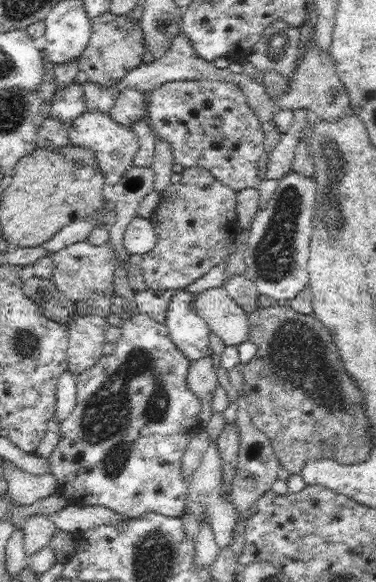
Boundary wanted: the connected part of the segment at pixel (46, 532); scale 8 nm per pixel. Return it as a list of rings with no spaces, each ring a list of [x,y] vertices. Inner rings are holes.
[[[31,515],[24,520],[22,528],[24,549],[28,558],[48,546],[50,539],[58,532],[48,515]]]

